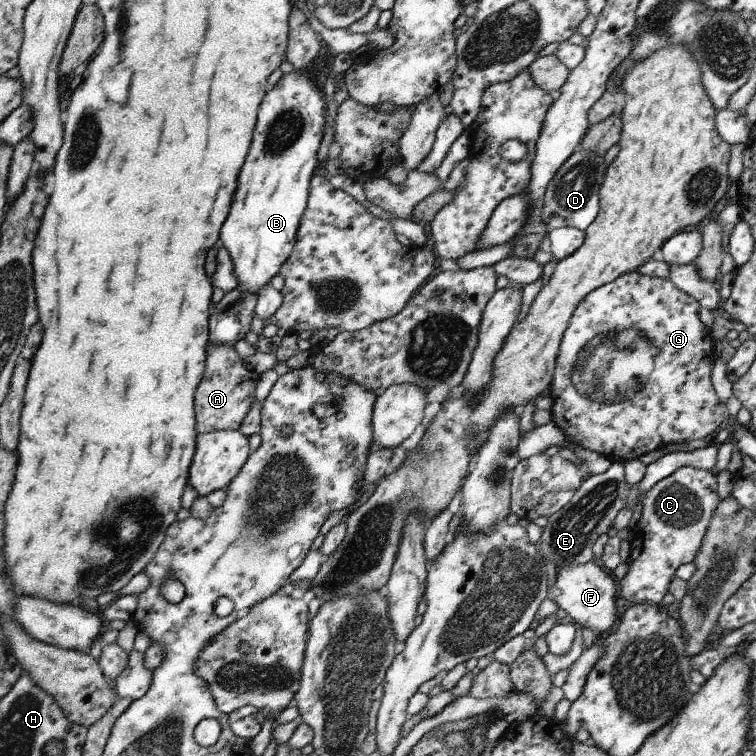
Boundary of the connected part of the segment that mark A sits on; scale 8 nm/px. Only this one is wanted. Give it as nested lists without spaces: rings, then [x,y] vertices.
[[[212,346],[206,350],[204,376],[196,388],[194,410],[196,430],[200,434],[219,430],[239,430],[250,406],[256,398],[256,384],[260,374],[246,369],[244,358],[236,352],[235,346]]]

